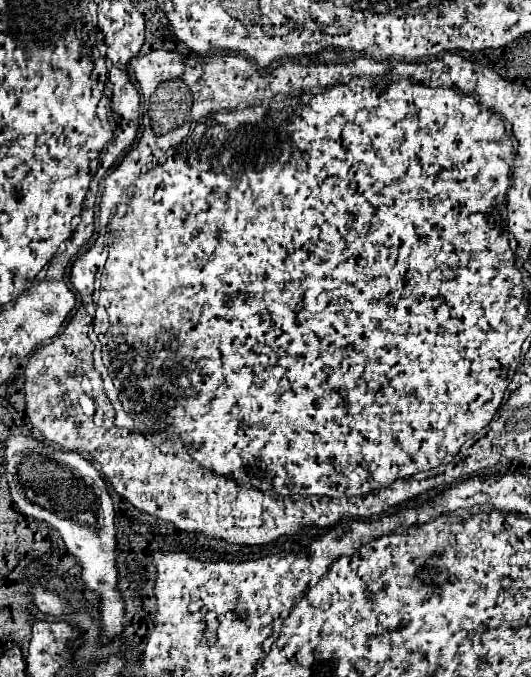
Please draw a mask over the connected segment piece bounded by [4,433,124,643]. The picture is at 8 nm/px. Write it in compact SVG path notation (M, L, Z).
M12 433L6 439L4 473L18 509L52 525L62 535L68 551L80 559L82 581L102 597L102 641L106 643L120 635L124 631L124 601L116 589L114 507L100 473L80 453L52 447L22 433Z

